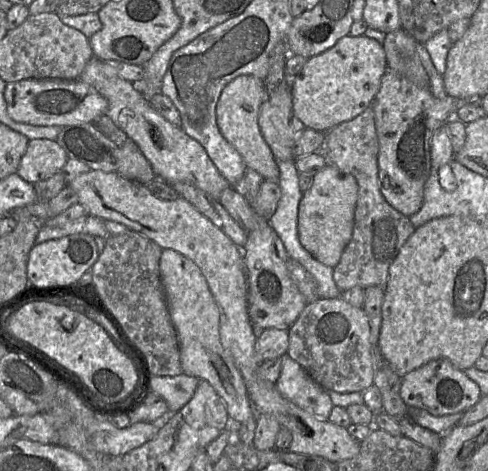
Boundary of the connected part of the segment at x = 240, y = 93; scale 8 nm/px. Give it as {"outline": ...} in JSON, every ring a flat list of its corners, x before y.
{"outline":[[252,75,238,76,222,89,216,104,216,121,220,132,240,153,247,168,258,172,266,181,279,182,278,164,258,125,259,111,266,98,264,81]]}

